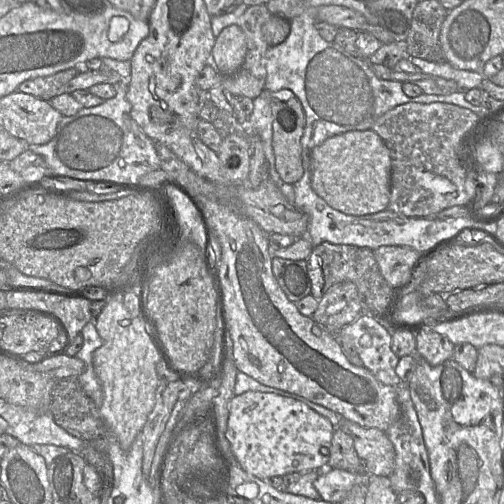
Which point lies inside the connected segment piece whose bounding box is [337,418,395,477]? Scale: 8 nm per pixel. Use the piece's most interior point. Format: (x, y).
(373, 447)

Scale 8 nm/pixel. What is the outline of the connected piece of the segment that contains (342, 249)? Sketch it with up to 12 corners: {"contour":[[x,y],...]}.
{"contour":[[323,242],[307,259],[311,295],[356,285],[363,313],[382,318],[393,288],[374,251]]}

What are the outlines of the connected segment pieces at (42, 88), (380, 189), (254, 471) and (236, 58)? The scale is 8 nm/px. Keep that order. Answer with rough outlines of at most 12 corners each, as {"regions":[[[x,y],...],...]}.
{"regions":[[[70,68],[22,82],[18,90],[50,101],[79,73]],[[372,129],[313,148],[312,189],[335,210],[388,209],[390,152]],[[230,401],[225,437],[261,480],[327,467],[334,427],[303,402]],[[233,24],[216,37],[210,62],[222,76],[242,67],[245,34]]]}

